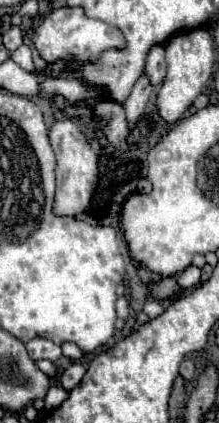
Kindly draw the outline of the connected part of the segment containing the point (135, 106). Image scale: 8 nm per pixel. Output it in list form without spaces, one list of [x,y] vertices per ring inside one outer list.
[[[140,75],[140,79],[132,87],[132,93],[124,101],[124,109],[128,113],[128,121],[132,121],[132,127],[136,125],[136,117],[144,113],[150,95],[152,95],[152,85],[148,81],[148,75]]]

